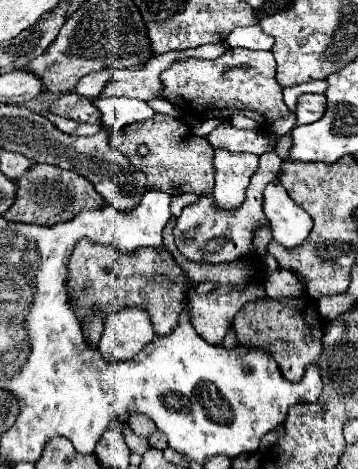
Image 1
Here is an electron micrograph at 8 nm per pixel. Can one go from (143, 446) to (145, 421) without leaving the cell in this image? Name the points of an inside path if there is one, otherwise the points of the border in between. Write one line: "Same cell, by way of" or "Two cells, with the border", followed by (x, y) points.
Two cells, with the border (127, 419), (129, 426), (133, 429), (133, 432), (136, 432), (137, 434), (139, 434), (139, 436), (144, 436), (145, 438), (148, 438)

